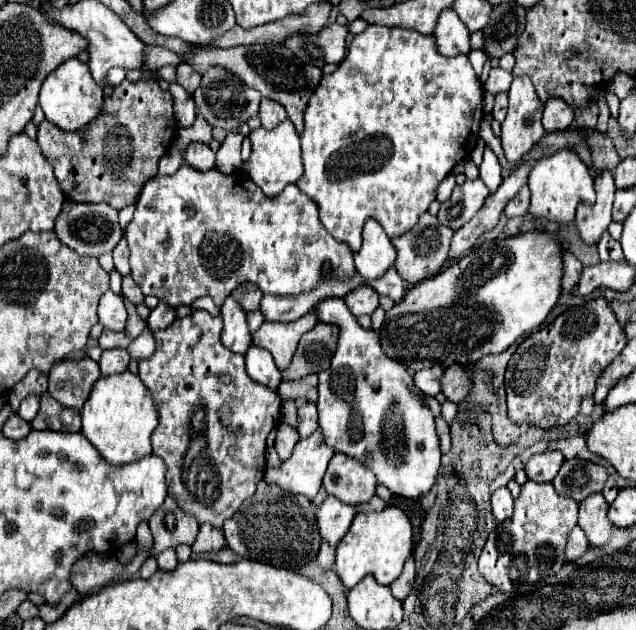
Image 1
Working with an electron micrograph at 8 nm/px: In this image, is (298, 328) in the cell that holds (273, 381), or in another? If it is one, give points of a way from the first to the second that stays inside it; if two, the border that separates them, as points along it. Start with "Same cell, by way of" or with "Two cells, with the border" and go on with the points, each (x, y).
Two cells, with the border (253, 344), (257, 345), (258, 347), (261, 347), (262, 349), (265, 349), (266, 351), (269, 351), (272, 354), (276, 367), (282, 372)

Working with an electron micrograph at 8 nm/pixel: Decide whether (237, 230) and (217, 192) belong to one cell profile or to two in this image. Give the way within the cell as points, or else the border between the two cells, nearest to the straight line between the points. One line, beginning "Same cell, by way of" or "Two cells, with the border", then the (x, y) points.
Same cell, by way of (238, 218)

